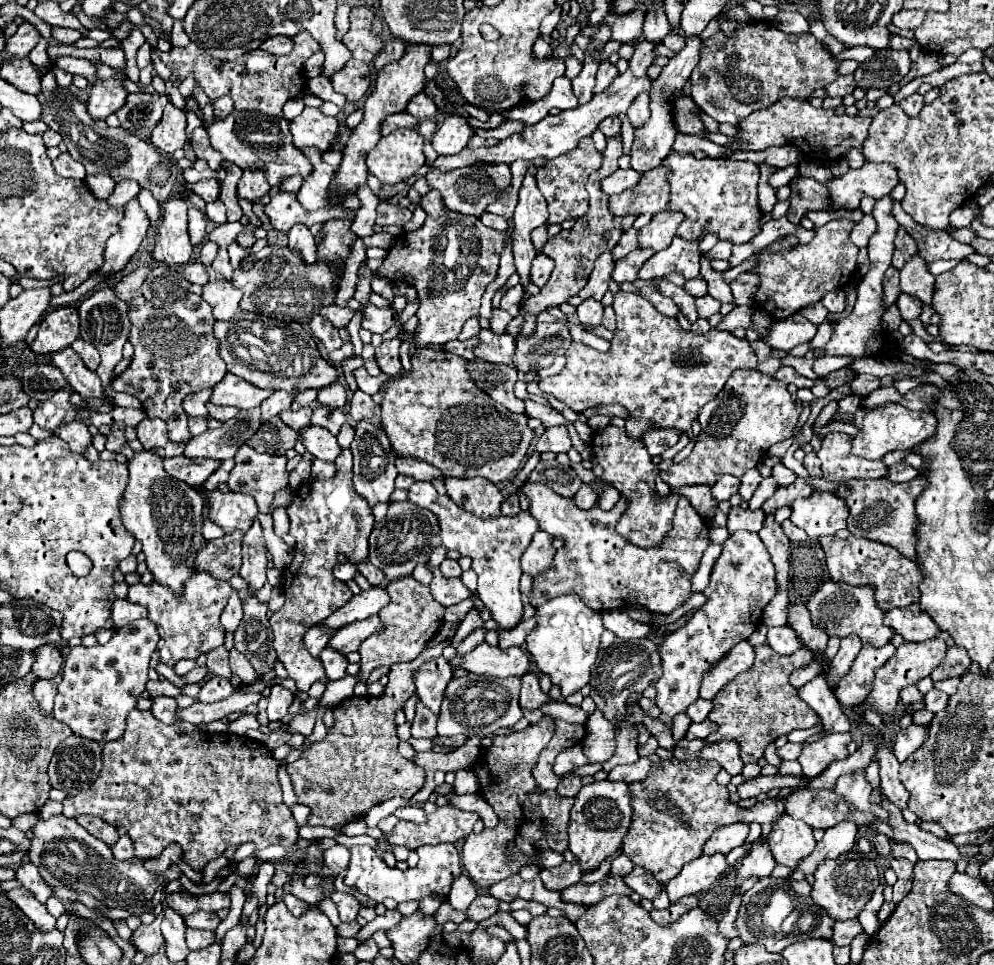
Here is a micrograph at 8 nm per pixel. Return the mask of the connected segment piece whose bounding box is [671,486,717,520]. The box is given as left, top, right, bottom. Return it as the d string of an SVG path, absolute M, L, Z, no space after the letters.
M689 486L689 488L671 488L671 492L685 496L703 520L713 520L713 514L717 510L717 500L711 496L711 488Z

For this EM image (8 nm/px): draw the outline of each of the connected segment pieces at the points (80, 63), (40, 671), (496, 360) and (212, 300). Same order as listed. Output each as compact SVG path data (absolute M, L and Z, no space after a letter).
M61 56L57 58L57 66L65 72L71 72L71 74L79 74L83 78L89 80L89 86L95 86L97 82L97 66L87 62L87 60L77 60L77 58L71 58L71 56Z
M45 644L41 648L35 650L35 664L33 664L33 672L39 678L53 678L55 674L59 674L63 666L63 656L59 652L57 646Z
M479 330L477 334L479 344L473 348L473 354L493 364L507 364L513 366L511 358L515 354L515 340L507 334L495 334L491 330Z
M205 266L205 270L209 274L209 282L203 286L203 300L213 308L213 316L217 320L231 320L239 310L241 290L233 288L231 282L211 266Z

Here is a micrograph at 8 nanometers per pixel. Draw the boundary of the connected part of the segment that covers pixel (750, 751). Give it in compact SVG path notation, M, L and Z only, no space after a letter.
M767 644L755 646L753 650L753 666L725 684L713 698L709 720L715 722L719 730L705 738L705 742L735 740L739 744L739 756L745 764L757 762L763 756L767 744L775 742L781 734L789 734L795 728L813 728L819 722L819 716L797 696L797 690L789 684L791 672L813 660L811 652L807 652L807 648L801 648L791 656L781 656Z

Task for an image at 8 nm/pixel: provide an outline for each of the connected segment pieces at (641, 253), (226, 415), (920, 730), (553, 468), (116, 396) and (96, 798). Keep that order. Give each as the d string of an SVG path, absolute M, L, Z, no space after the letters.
M633 250L629 256L617 260L617 266L613 270L613 280L623 284L623 282L635 282L637 280L637 272L641 268L643 262L647 262L653 256L653 252L647 250Z
M207 402L205 406L207 406L207 410L209 410L209 416L211 416L211 418L215 418L215 420L219 420L219 422L227 422L229 418L233 418L233 416L239 412L237 408L229 408L229 406L215 406L215 404L211 404L211 402Z
M911 724L907 728L901 728L897 732L895 738L895 746L893 746L893 754L897 756L899 762L905 762L915 750L919 750L923 746L923 742L927 740L927 724L919 726L919 724Z
M557 460L539 462L537 468L529 476L531 482L541 482L555 490L565 498L573 498L575 492L581 488L579 476L573 472L571 466L561 466Z
M111 382L107 384L105 392L113 396L113 400L115 400L115 404L117 404L117 406L133 406L133 408L141 408L141 402L139 402L137 398L129 396L129 394L119 394L119 392L115 392L115 390L113 390L113 386L111 386Z
M133 710L127 716L125 734L111 744L103 744L101 758L103 770L99 778L87 792L67 796L63 800L63 814L71 818L77 818L79 814L91 814L103 818L113 826L125 826L135 844L137 858L155 858L167 844L177 842L185 852L183 860L197 872L203 872L205 864L217 858L229 846L253 842L257 850L263 850L269 844L289 848L299 838L291 810L283 804L281 798L283 792L277 780L279 762L273 760L267 746L257 740L231 732L201 732L197 726L187 722L175 722L167 726L155 720L155 716L151 716L151 710Z

